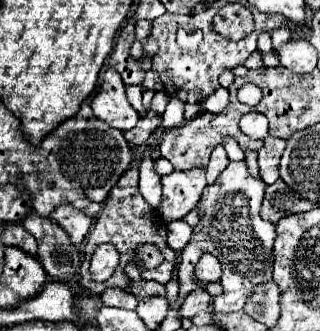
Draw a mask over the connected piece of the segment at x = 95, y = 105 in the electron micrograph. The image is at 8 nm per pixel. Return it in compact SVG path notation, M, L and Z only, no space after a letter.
M107 69L103 73L103 81L101 81L99 93L91 101L91 109L97 119L121 131L133 129L139 119L137 111L127 101L125 85L115 69Z

